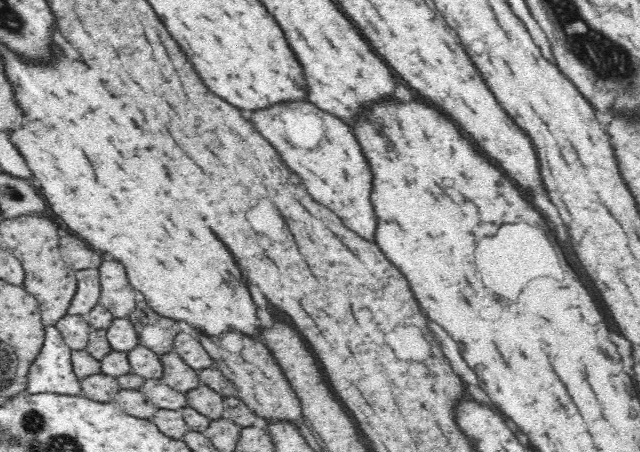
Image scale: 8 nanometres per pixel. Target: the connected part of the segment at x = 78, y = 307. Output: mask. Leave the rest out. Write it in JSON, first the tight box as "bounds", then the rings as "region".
{"bounds":[68,269,101,315],"region":[[[83,269],[75,271],[77,289],[70,305],[68,314],[86,315],[96,304],[101,294],[99,271],[97,269]]]}

